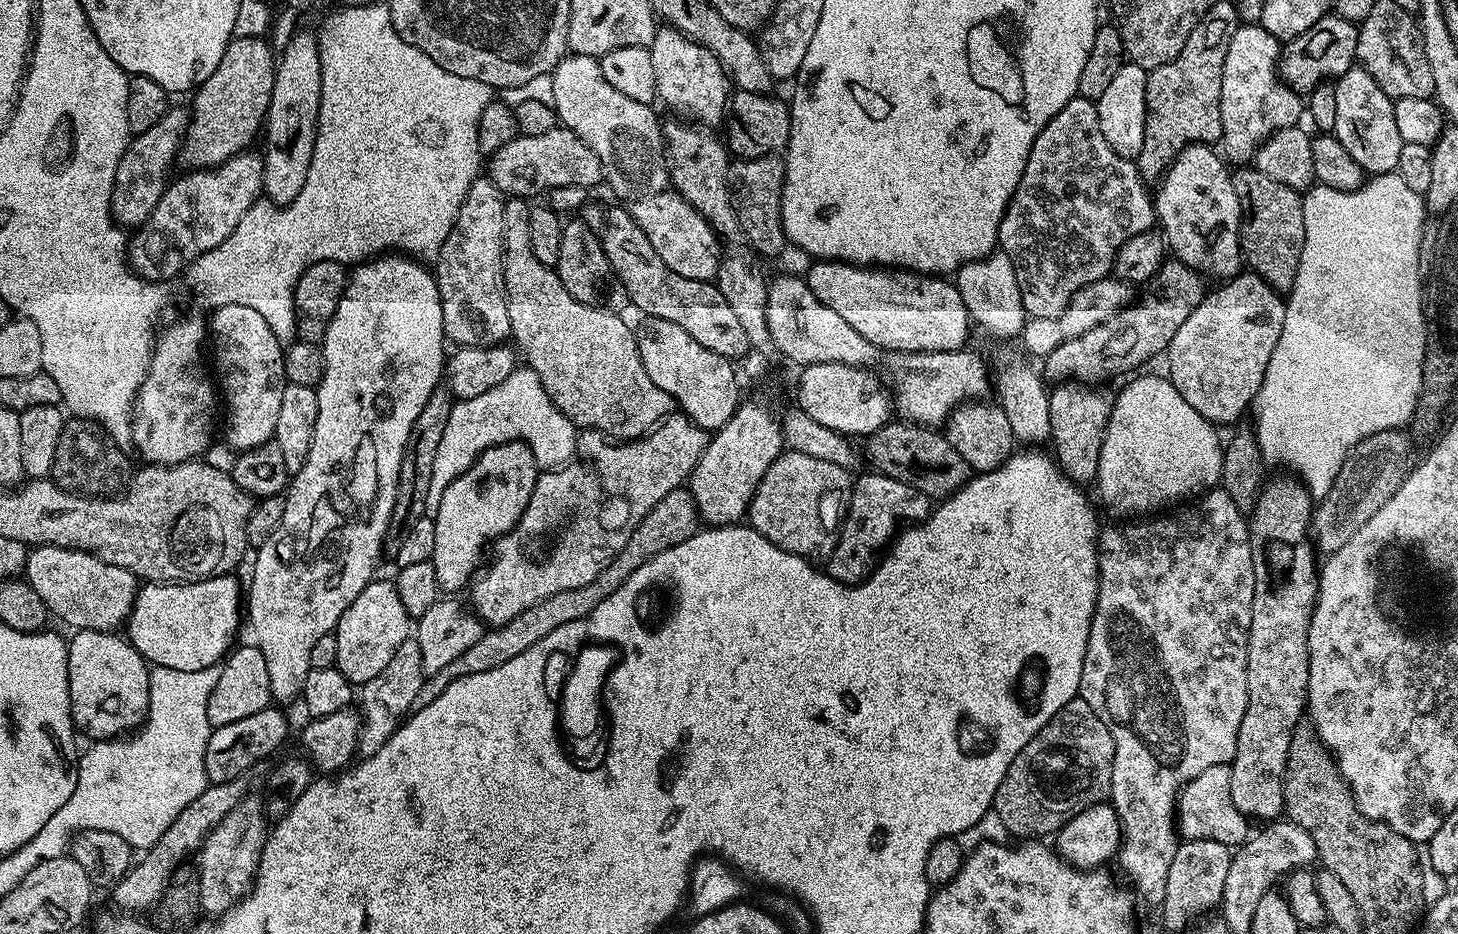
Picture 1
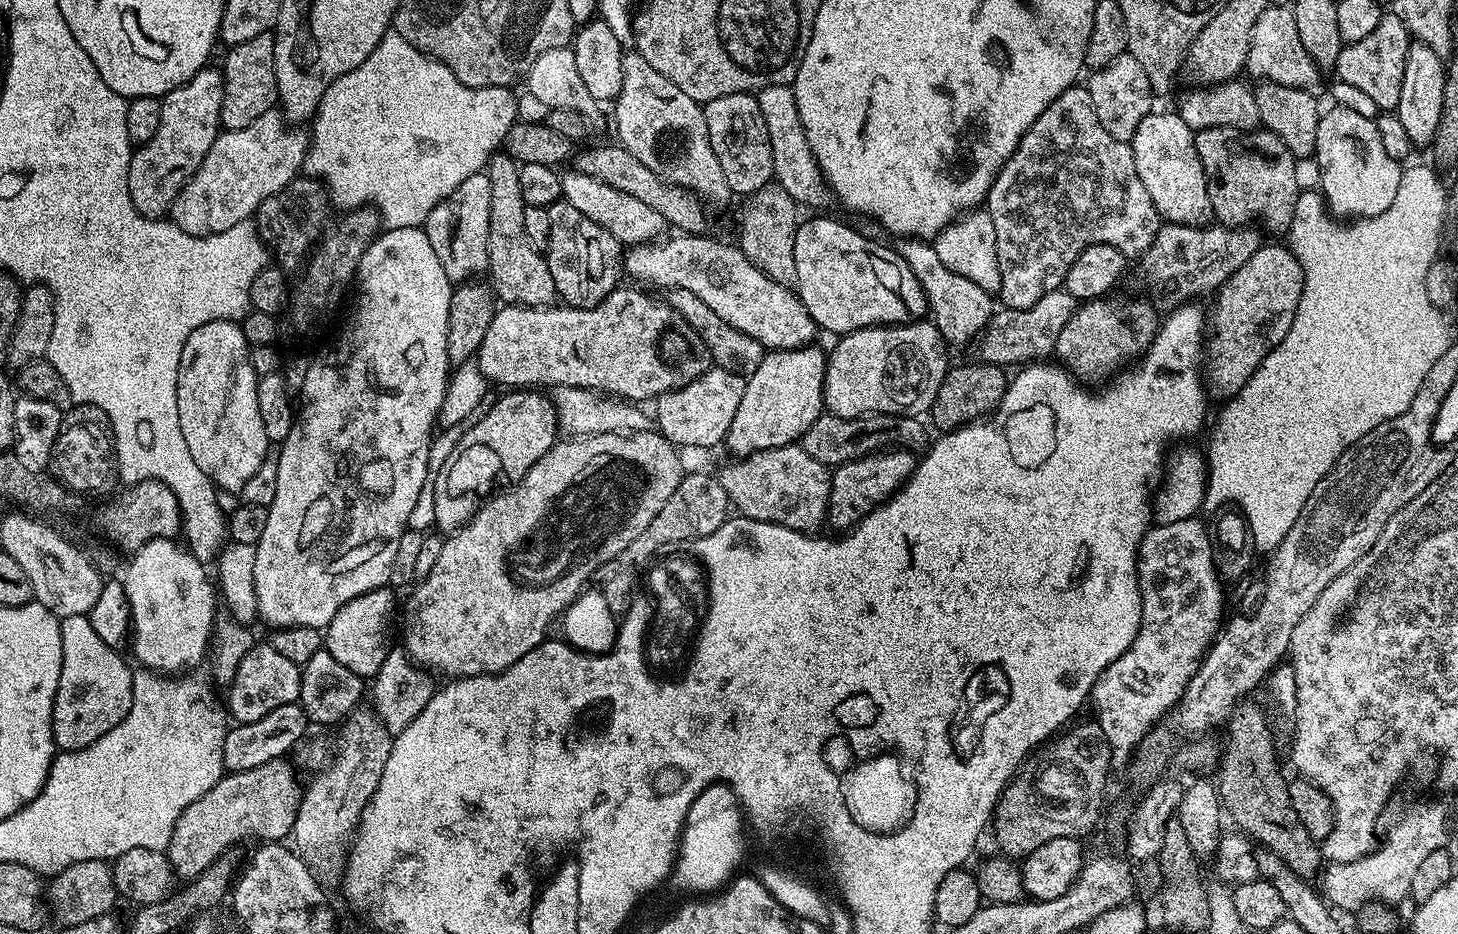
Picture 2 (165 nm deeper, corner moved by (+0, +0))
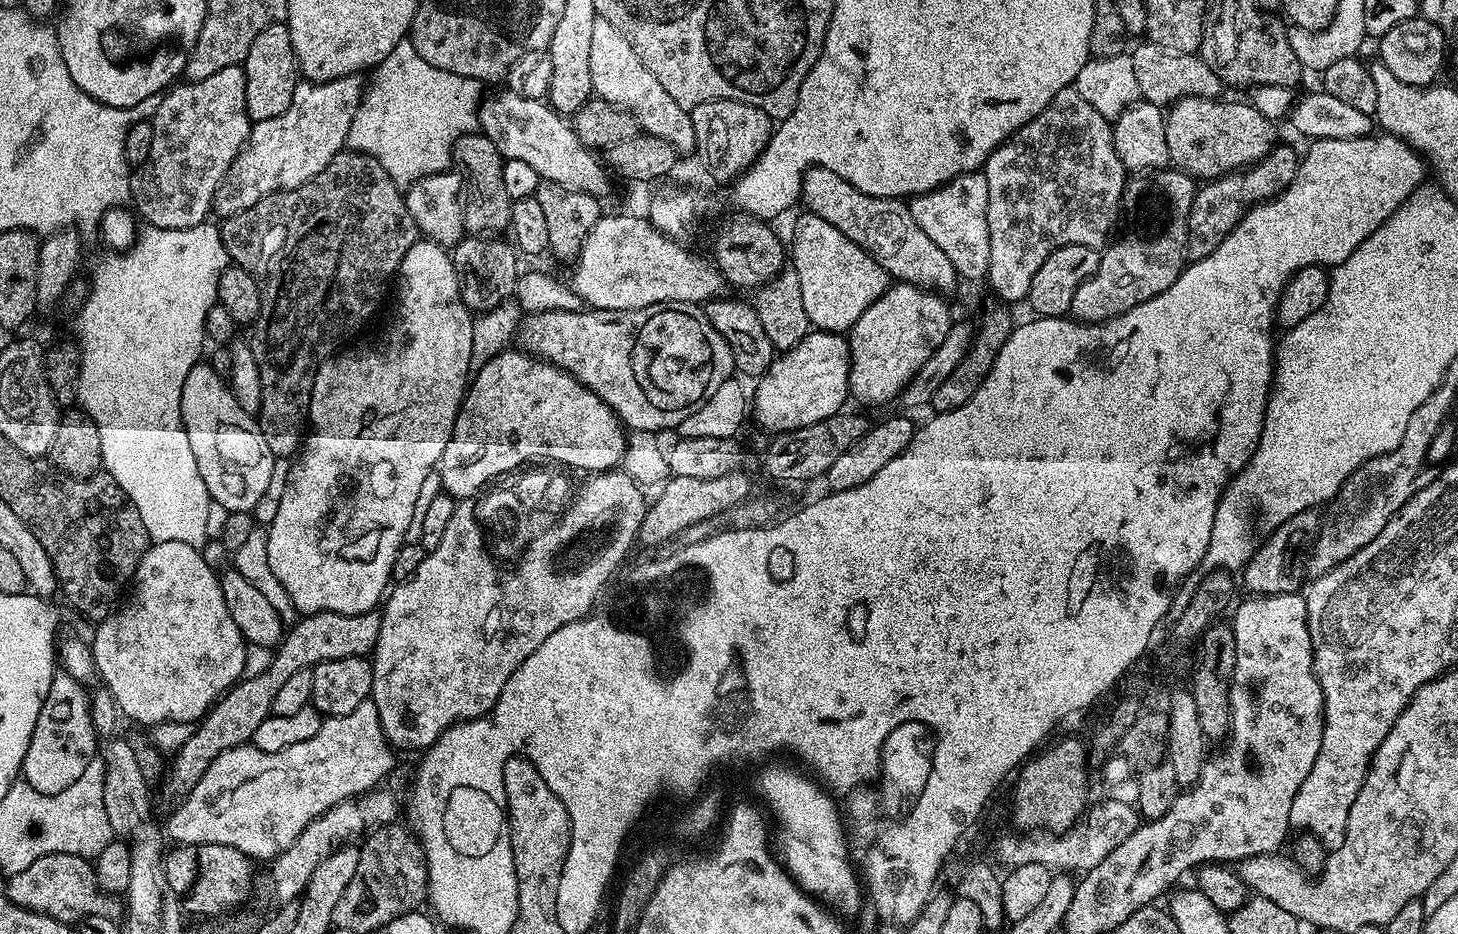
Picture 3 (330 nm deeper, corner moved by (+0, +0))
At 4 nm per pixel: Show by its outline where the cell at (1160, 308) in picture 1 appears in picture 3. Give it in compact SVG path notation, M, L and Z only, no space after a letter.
M1277 143L1257 164L1250 164L1239 172L1228 172L1217 180L1201 183L1194 194L1194 202L1190 206L1188 218L1188 251L1192 260L1201 260L1210 254L1234 230L1234 226L1247 214L1248 209L1265 200L1273 200L1275 196L1285 192L1294 182L1294 174L1298 170L1301 157L1290 145Z

